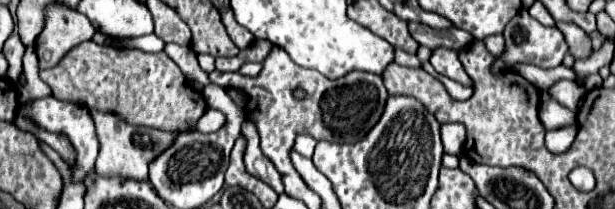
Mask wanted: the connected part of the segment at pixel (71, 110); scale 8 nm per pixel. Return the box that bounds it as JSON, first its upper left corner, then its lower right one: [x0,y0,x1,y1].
[19,96,99,182]

